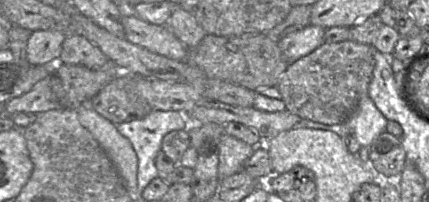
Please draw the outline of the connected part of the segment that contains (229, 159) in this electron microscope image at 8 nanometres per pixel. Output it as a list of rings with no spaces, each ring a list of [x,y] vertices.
[[[223,133],[219,142],[219,179],[241,170],[245,161],[252,156],[254,149],[255,147]]]

